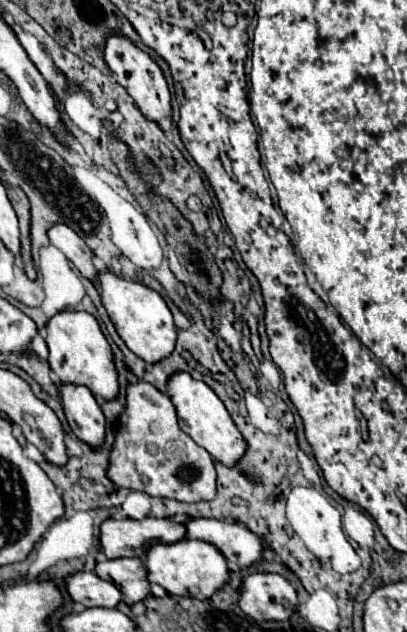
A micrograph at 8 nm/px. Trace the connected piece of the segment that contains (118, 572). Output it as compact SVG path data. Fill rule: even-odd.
M139 557L131 559L101 559L95 565L95 573L101 579L113 581L123 593L125 603L143 601L149 595L147 569Z

